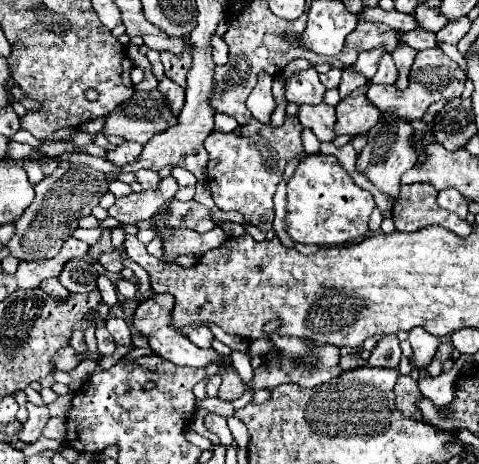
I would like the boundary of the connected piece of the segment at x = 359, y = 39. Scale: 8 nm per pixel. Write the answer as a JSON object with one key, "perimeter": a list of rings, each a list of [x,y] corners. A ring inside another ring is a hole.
{"perimeter":[[[359,21],[357,27],[347,35],[345,47],[341,53],[335,55],[337,61],[341,61],[345,67],[353,65],[357,55],[361,51],[375,49],[379,45],[385,45],[387,51],[395,51],[395,45],[399,45],[401,39],[397,37],[397,31],[383,23],[371,23],[371,21]]]}

